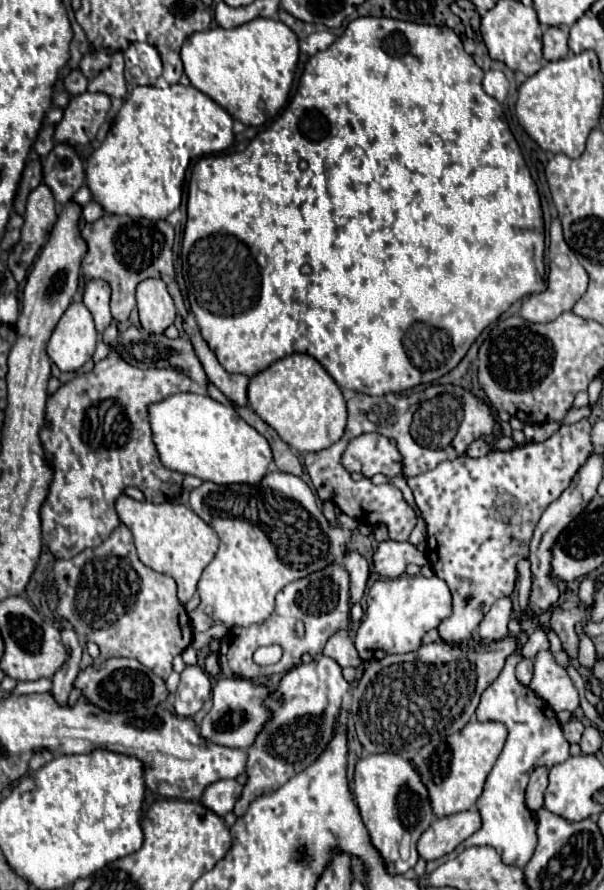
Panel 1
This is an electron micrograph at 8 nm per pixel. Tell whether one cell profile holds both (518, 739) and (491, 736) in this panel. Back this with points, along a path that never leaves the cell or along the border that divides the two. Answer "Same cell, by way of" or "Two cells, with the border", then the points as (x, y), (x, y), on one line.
Two cells, with the border (475, 717), (479, 721), (498, 721), (504, 723), (508, 729), (507, 742), (493, 770), (487, 777), (483, 794), (479, 797), (475, 807)

